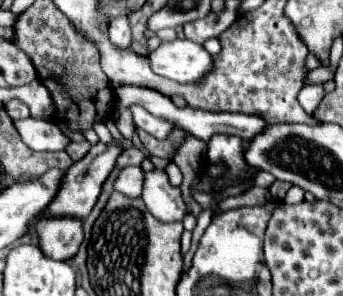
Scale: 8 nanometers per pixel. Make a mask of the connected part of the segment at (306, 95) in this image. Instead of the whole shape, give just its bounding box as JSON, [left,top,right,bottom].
[299,85,325,115]

